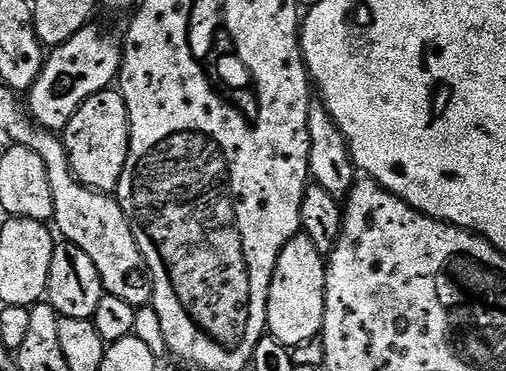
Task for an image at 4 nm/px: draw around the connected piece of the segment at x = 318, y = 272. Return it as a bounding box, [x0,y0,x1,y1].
[265,235,326,347]

